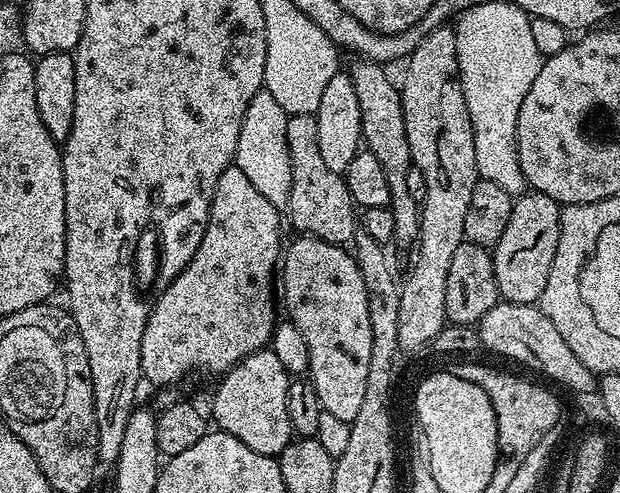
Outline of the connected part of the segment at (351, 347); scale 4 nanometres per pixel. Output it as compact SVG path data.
M304 233L296 236L297 240L293 244L286 246L283 251L283 262L279 267L279 287L285 290L285 307L289 310L288 322L303 333L307 341L307 353L309 354L308 378L312 379L315 385L315 393L319 393L321 409L327 413L332 413L334 417L339 417L339 421L352 423L363 406L363 397L367 394L367 368L371 365L371 313L367 313L367 289L363 289L363 273L359 273L359 265L353 260L352 254L342 244L328 243L322 239L317 239L313 235Z

